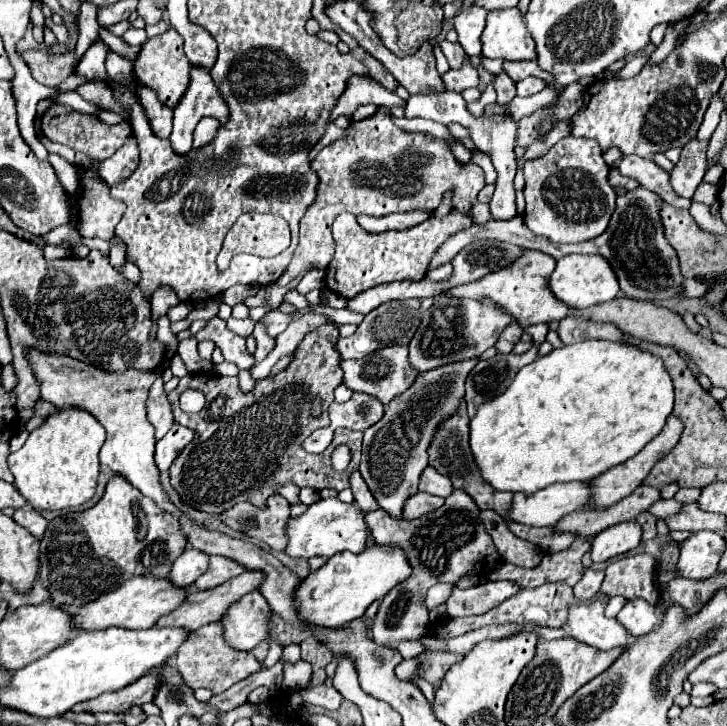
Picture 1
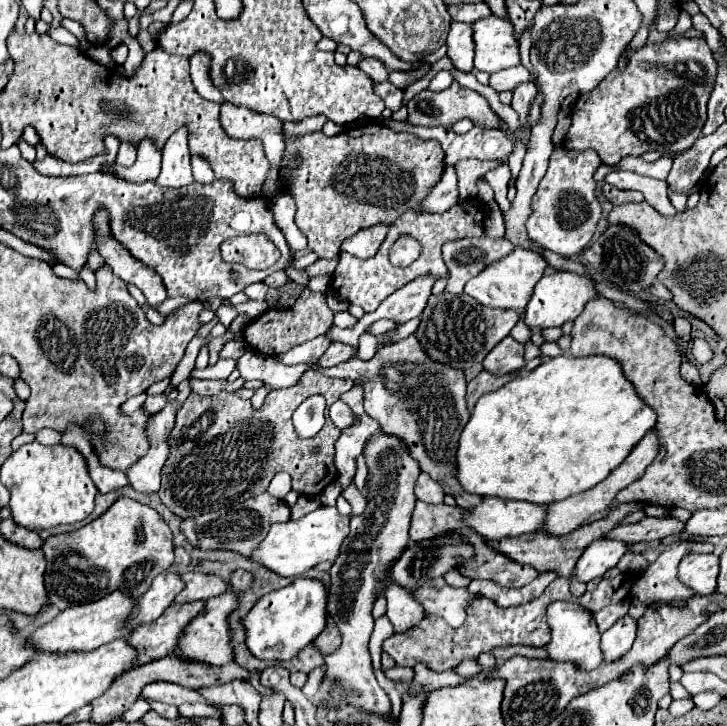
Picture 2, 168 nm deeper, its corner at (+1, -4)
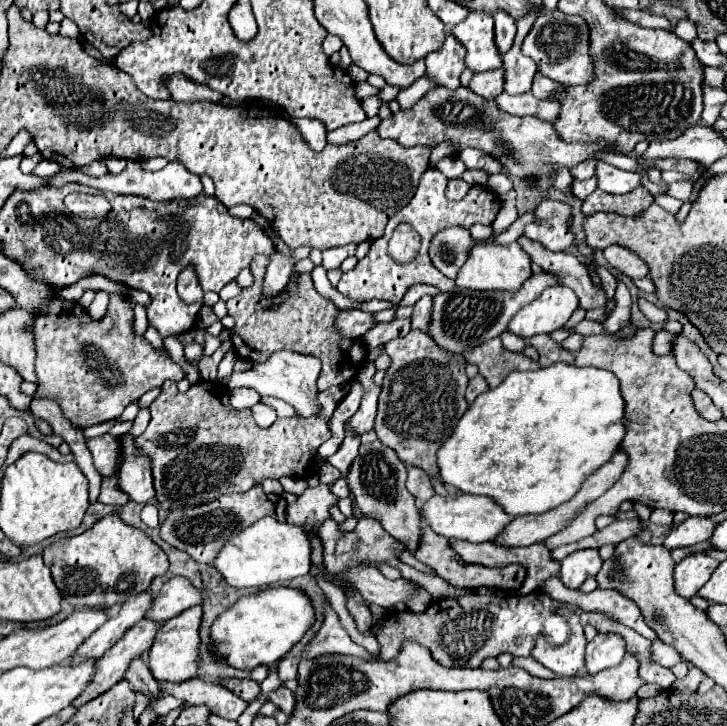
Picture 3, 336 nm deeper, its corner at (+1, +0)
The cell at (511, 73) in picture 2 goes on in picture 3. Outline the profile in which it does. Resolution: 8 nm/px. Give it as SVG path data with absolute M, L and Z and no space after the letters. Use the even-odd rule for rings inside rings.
M496 68L496 70L474 74L474 78L468 84L468 90L472 90L474 94L486 100L494 100L504 90L504 70Z

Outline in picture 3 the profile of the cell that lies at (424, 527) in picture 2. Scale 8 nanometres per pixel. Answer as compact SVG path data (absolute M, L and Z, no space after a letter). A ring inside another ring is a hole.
M424 528L422 534L422 542L420 548L414 554L422 564L430 566L436 576L440 576L442 580L446 580L448 584L456 586L456 588L466 588L466 590L476 590L476 588L494 588L494 590L518 590L526 578L526 568L520 564L510 564L504 568L484 568L484 566L476 566L476 564L464 564L460 560L460 556L456 556L456 552L452 552L452 548L448 546L448 538L434 534L430 528Z

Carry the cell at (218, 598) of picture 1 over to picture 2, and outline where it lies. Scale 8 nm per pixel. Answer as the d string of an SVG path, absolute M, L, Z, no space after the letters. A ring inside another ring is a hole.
M202 600L188 604L174 602L158 620L136 628L128 638L128 642L138 648L136 664L140 666L172 654L178 648L180 634L184 634L184 628L204 610L204 604Z

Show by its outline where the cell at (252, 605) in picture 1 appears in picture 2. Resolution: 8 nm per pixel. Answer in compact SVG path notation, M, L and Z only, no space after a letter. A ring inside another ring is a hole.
M224 592L220 596L214 596L206 602L204 610L188 624L184 636L180 638L180 644L176 648L176 654L184 660L196 660L196 662L208 662L214 666L224 666L228 662L234 662L234 644L232 644L232 630L228 624L230 614L238 608L238 596L234 592Z

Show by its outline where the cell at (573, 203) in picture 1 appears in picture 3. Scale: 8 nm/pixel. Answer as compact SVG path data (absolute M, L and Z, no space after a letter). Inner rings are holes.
M544 200L536 208L538 222L528 224L524 236L540 242L544 248L552 252L562 252L570 244L574 244L574 234L568 228L568 216L572 214L572 206L566 202Z

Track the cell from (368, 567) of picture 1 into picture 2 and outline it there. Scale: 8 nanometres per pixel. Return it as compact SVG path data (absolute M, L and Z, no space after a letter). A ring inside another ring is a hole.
M296 578L288 586L270 592L244 618L246 644L256 658L290 660L310 644L328 622L328 586L316 578Z

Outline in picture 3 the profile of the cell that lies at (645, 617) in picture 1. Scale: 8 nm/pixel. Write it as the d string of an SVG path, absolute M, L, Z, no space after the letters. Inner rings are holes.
M596 634L596 638L586 646L586 672L596 674L606 668L620 664L626 648L618 634Z

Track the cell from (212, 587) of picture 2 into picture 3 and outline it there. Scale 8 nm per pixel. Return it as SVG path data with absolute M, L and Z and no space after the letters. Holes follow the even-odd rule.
M176 576L162 586L158 596L152 600L152 608L148 610L148 620L168 622L170 618L178 616L180 612L196 606L202 602L202 592L194 588L186 578Z

